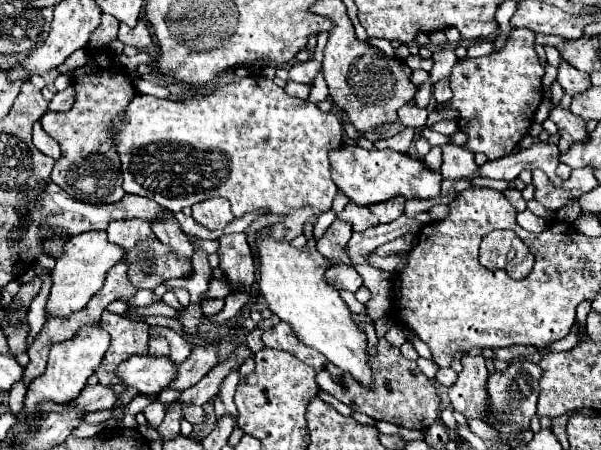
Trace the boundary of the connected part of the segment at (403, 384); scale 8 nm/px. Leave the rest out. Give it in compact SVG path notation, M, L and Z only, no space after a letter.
M279 321L275 327L267 329L263 333L263 343L265 347L273 347L273 349L281 349L281 351L289 351L291 355L295 355L297 359L301 359L303 363L311 365L317 371L317 385L333 395L335 399L339 399L341 403L349 405L351 409L365 413L369 417L373 417L375 421L387 421L393 423L397 427L405 427L405 429L427 429L429 425L433 425L439 419L439 411L441 411L441 397L437 395L435 389L435 379L425 377L415 361L407 361L401 351L397 347L393 347L391 343L387 343L385 337L379 337L377 347L375 347L375 355L369 355L369 367L373 371L373 387L363 387L357 379L353 379L349 373L341 371L339 367L335 367L329 359L325 359L323 355L319 355L315 349L303 345L299 339L295 339L295 331L291 329L289 323Z

